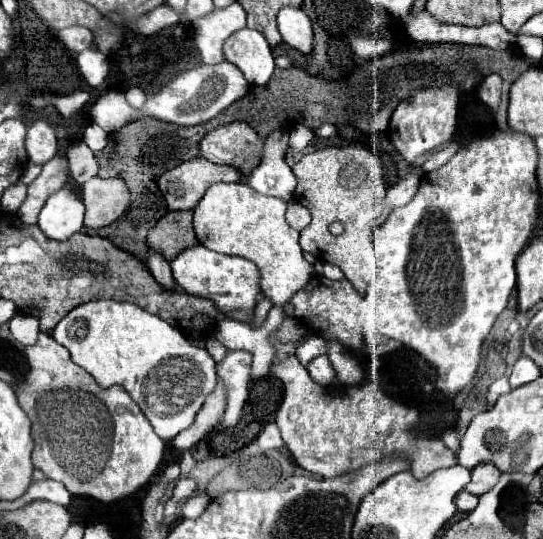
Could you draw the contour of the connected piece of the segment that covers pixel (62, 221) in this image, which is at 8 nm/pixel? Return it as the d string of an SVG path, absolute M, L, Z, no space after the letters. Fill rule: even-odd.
M66 184L62 190L58 190L46 200L38 216L38 226L46 236L54 240L68 240L72 234L82 230L82 220L84 204L76 196L72 186Z

